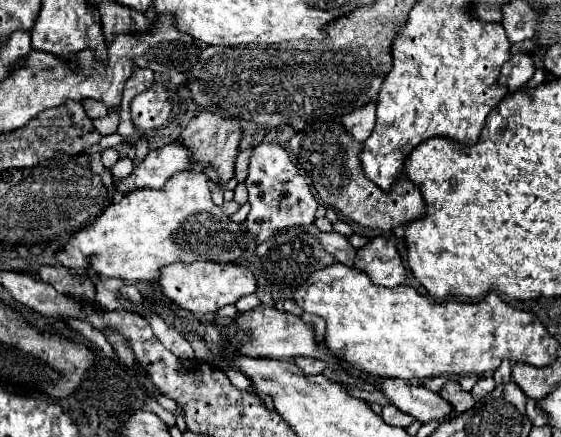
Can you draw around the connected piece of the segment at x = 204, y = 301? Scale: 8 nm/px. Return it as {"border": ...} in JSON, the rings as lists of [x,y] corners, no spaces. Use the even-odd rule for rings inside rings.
{"border":[[[196,261],[191,264],[173,263],[161,269],[159,283],[161,291],[175,301],[179,307],[205,315],[205,313],[217,313],[225,305],[237,303],[241,297],[255,293],[257,281],[255,275],[246,267],[235,263],[215,263],[212,261]]]}

